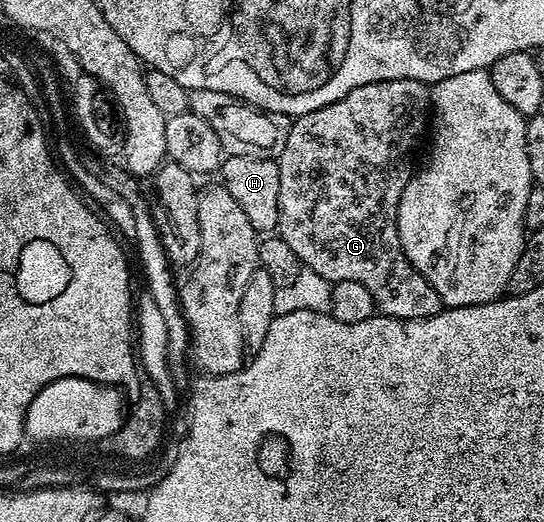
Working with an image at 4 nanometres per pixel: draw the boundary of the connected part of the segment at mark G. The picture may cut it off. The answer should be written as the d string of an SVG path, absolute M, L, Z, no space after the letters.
M402 78L401 80L361 84L357 88L353 88L353 92L341 96L341 100L337 100L325 108L317 108L317 112L298 115L292 121L289 140L285 140L285 148L281 148L277 159L281 172L278 237L283 238L285 244L289 244L289 248L293 248L293 252L297 252L299 261L303 263L306 269L317 272L317 276L321 276L327 282L334 284L341 280L357 280L357 284L362 284L369 291L369 296L373 296L376 311L389 318L432 318L445 309L441 296L433 288L433 284L429 284L429 280L425 280L425 276L421 276L421 272L417 272L417 268L413 268L413 264L405 256L405 252L401 248L399 229L397 228L397 212L399 211L401 192L407 186L407 182L413 173L411 157L415 154L415 145L418 144L423 129L425 129L425 134L428 126L428 83Z

